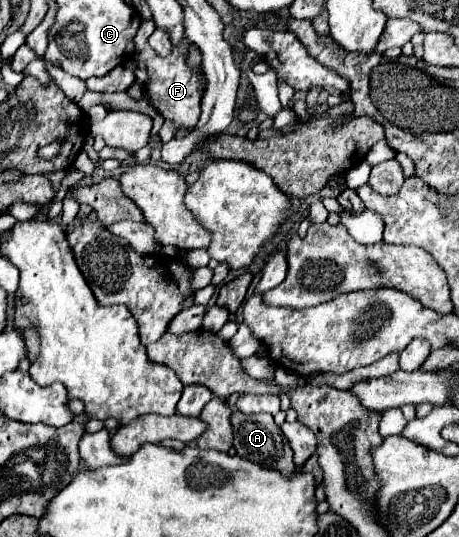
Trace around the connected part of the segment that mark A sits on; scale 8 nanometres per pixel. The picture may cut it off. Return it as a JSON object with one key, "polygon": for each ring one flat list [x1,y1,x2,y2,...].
{"polygon":[[234,411,232,427,234,427,234,449,236,449,236,453,240,453,242,459,248,459,262,467,278,469,284,477,290,477,296,471,296,465,292,461,292,449,290,449,288,441,284,439,282,429,274,423,272,415,268,415,268,413,244,415,240,411]]}

